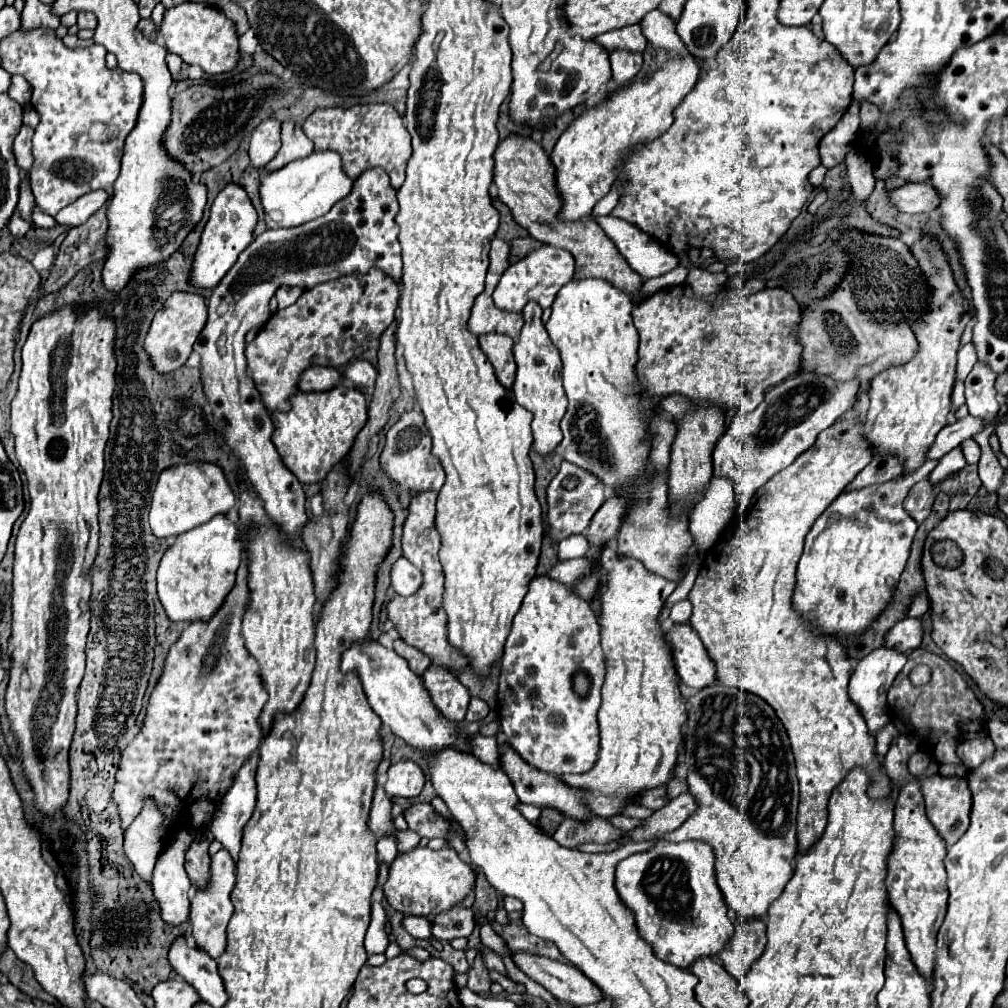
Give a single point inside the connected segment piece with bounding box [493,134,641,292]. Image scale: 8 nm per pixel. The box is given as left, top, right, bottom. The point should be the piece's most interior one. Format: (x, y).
(525, 181)

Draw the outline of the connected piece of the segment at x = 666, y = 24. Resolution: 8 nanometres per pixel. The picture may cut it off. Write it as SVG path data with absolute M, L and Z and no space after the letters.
M659 10L647 12L643 16L643 20L639 22L639 26L651 46L677 54L679 58L689 58L691 52L687 52L687 46L675 32L675 24L663 12L659 12Z

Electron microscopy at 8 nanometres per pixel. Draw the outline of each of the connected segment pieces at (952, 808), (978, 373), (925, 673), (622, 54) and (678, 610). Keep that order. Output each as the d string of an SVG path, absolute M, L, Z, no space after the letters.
M923 778L921 792L927 804L927 816L935 830L941 834L947 846L953 846L969 828L969 812L971 812L971 792L963 778Z
M977 362L971 374L965 378L966 406L971 416L995 418L995 412L1001 408L995 398L995 378L997 376L981 362Z
M925 665L916 666L910 672L909 678L915 686L926 684L931 678L931 669Z
M615 50L609 54L611 58L611 70L613 70L613 80L617 86L627 86L641 70L643 56L641 54L631 54L625 50Z
M681 600L681 602L677 602L677 604L671 608L669 618L671 618L673 622L677 622L677 624L683 624L683 622L689 620L691 610L693 610L693 604L691 604L689 600Z

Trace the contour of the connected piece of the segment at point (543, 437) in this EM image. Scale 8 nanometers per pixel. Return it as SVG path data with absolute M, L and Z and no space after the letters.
M529 302L523 308L523 318L525 324L521 336L513 348L515 362L517 362L517 378L513 384L513 394L515 400L533 414L533 424L531 424L533 438L535 438L533 448L541 456L549 456L563 440L559 424L563 420L563 414L567 412L567 396L561 378L561 358L559 358L559 350L549 340L545 326L541 324L541 306L537 302Z

